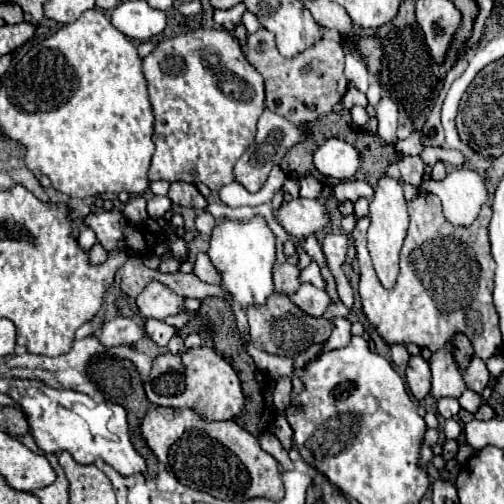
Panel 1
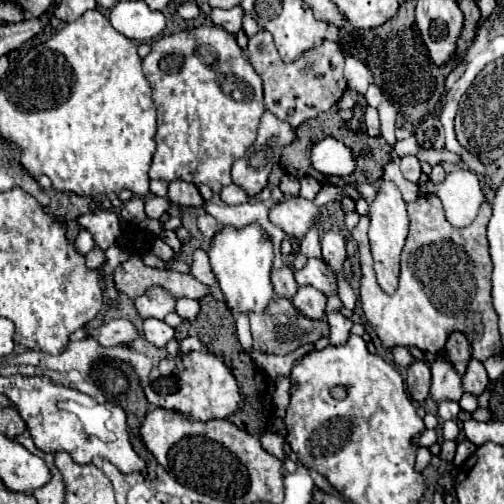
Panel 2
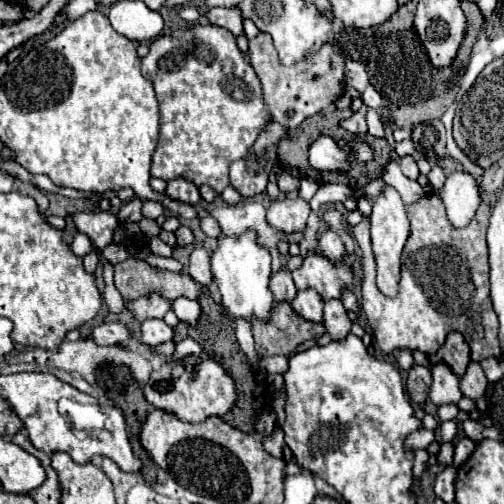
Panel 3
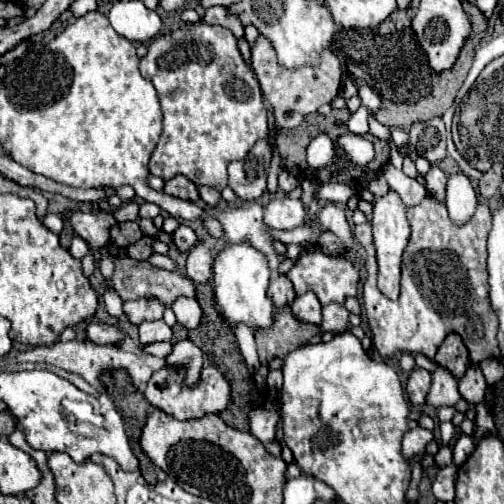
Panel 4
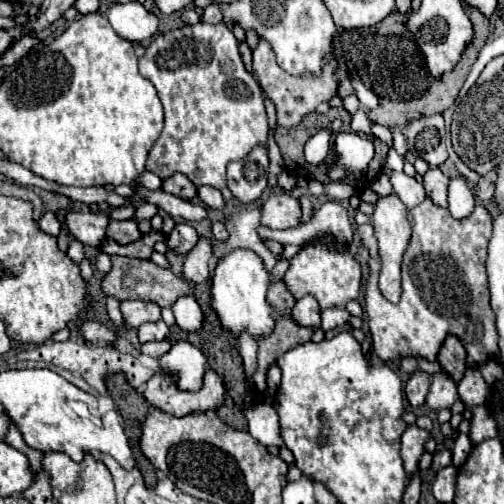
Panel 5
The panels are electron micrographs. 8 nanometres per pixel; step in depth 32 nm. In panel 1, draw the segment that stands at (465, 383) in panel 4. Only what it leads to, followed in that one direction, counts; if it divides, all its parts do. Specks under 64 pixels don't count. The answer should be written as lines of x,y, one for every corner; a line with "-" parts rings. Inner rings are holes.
472,358
470,366
464,372
466,388
476,394
482,394
482,390
488,386
488,380
490,380
490,374
486,370
486,364
480,358

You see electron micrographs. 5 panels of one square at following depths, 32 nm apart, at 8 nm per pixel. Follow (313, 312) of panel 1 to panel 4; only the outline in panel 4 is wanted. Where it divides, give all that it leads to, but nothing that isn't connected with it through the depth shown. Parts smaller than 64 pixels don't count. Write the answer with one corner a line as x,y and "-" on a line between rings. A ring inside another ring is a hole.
306,292
306,294
298,296
290,308
292,308
292,314
294,314
300,322
320,326
322,306
320,306
318,298
316,298
312,292

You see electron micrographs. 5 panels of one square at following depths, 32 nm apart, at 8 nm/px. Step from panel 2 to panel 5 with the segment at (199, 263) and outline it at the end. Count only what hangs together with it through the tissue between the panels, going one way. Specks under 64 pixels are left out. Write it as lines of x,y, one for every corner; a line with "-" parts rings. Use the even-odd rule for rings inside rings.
200,236
198,244
186,254
184,260
184,278
192,284
200,284
208,280
210,270
208,270
208,258
212,256
212,240
206,236

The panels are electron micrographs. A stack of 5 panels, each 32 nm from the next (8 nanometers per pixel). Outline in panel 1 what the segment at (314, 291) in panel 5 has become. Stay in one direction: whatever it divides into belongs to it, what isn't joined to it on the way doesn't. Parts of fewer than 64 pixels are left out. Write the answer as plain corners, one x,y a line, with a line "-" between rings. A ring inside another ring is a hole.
312,260
310,266
306,266
304,270
300,270
300,284
304,284
304,282
310,282
316,288
324,288
326,290
326,280
322,278
322,272
320,272
318,262

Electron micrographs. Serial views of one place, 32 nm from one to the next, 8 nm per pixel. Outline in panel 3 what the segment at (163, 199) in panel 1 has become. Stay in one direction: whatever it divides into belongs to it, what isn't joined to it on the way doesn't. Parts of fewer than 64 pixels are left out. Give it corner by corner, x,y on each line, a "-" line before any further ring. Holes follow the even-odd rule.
142,202
142,216
144,218
158,218
164,212
164,206
160,202

